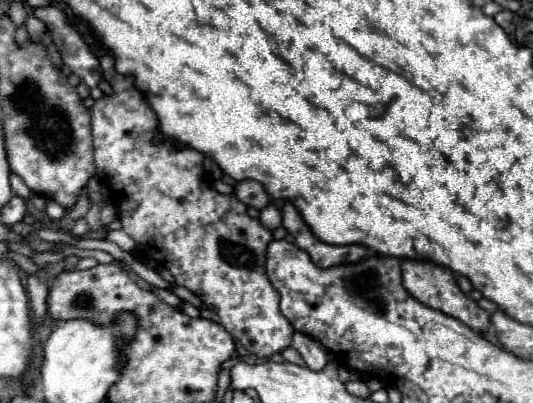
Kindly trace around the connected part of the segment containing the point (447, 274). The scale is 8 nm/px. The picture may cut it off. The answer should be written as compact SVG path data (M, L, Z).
M404 260L402 262L402 278L404 278L404 288L408 290L408 294L412 298L416 298L418 302L422 302L424 306L428 306L432 310L440 310L440 312L464 322L468 328L472 328L480 334L488 330L488 326L490 326L488 312L484 312L480 306L476 306L474 300L470 300L464 292L460 292L458 284L448 268L434 266L428 262L418 262L418 260Z

